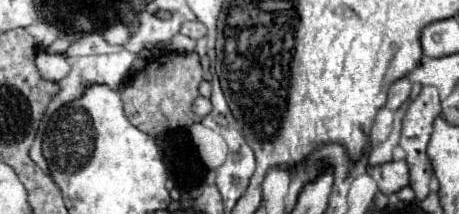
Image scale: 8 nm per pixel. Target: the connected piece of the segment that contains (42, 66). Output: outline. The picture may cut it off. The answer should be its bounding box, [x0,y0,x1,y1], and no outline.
[36,52,70,80]

